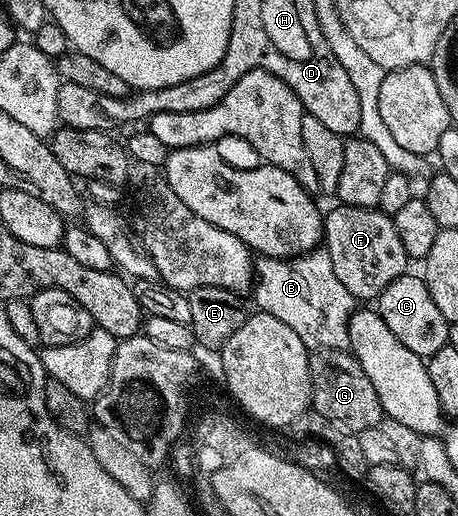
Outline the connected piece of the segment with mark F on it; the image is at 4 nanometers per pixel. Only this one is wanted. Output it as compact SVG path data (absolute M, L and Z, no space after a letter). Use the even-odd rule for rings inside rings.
M334 204L330 211L325 211L322 237L324 249L332 260L332 272L336 272L336 280L340 280L340 284L344 284L356 300L377 299L384 288L392 284L392 280L407 273L408 259L404 244L396 233L393 217L383 210L372 206L360 208Z

